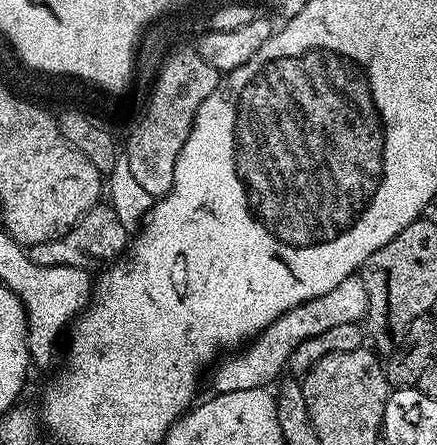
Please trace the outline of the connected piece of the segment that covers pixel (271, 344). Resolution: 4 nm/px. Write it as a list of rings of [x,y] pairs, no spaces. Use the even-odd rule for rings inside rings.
[[[358,276],[347,280],[341,288],[307,304],[303,308],[288,314],[273,330],[265,337],[264,341],[253,350],[251,356],[244,359],[245,378],[249,384],[273,384],[276,378],[288,371],[291,364],[291,356],[299,352],[307,340],[315,340],[315,336],[323,336],[323,332],[328,332],[331,328],[339,324],[355,324],[361,326],[365,321],[370,321],[373,309],[370,300],[370,292],[365,284],[364,277]]]

